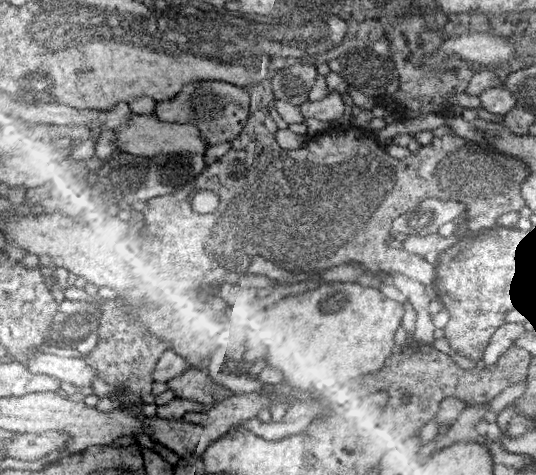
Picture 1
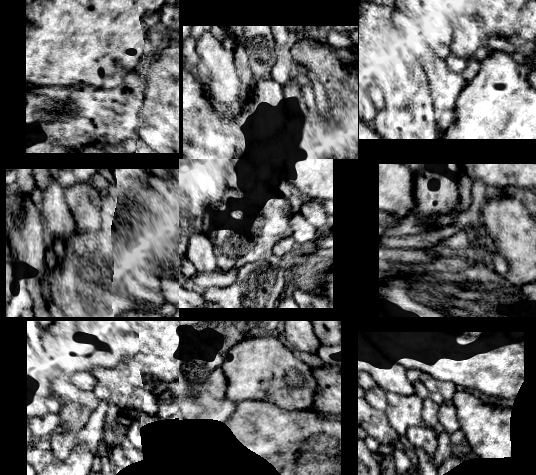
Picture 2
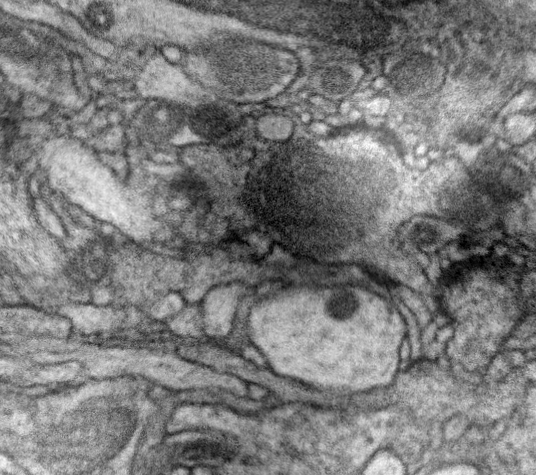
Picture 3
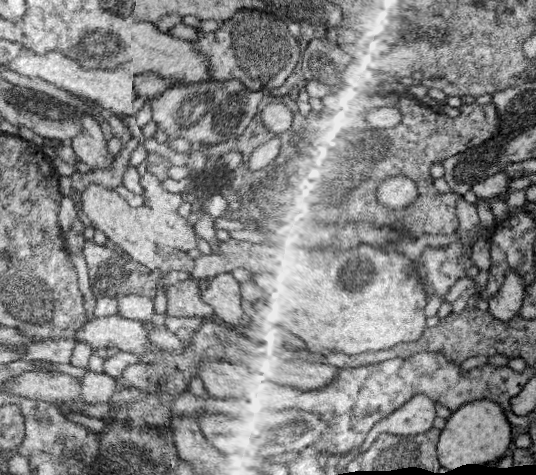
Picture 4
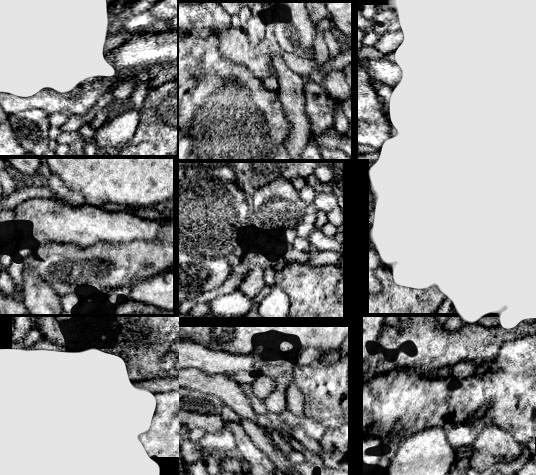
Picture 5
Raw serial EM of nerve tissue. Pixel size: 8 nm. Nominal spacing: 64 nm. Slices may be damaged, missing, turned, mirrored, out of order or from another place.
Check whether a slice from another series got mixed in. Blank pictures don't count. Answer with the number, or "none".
2

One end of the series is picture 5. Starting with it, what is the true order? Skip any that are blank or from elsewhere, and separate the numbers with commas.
5, 4, 3, 1

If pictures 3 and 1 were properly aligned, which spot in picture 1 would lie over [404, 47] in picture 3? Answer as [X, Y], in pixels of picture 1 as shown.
[344, 43]

